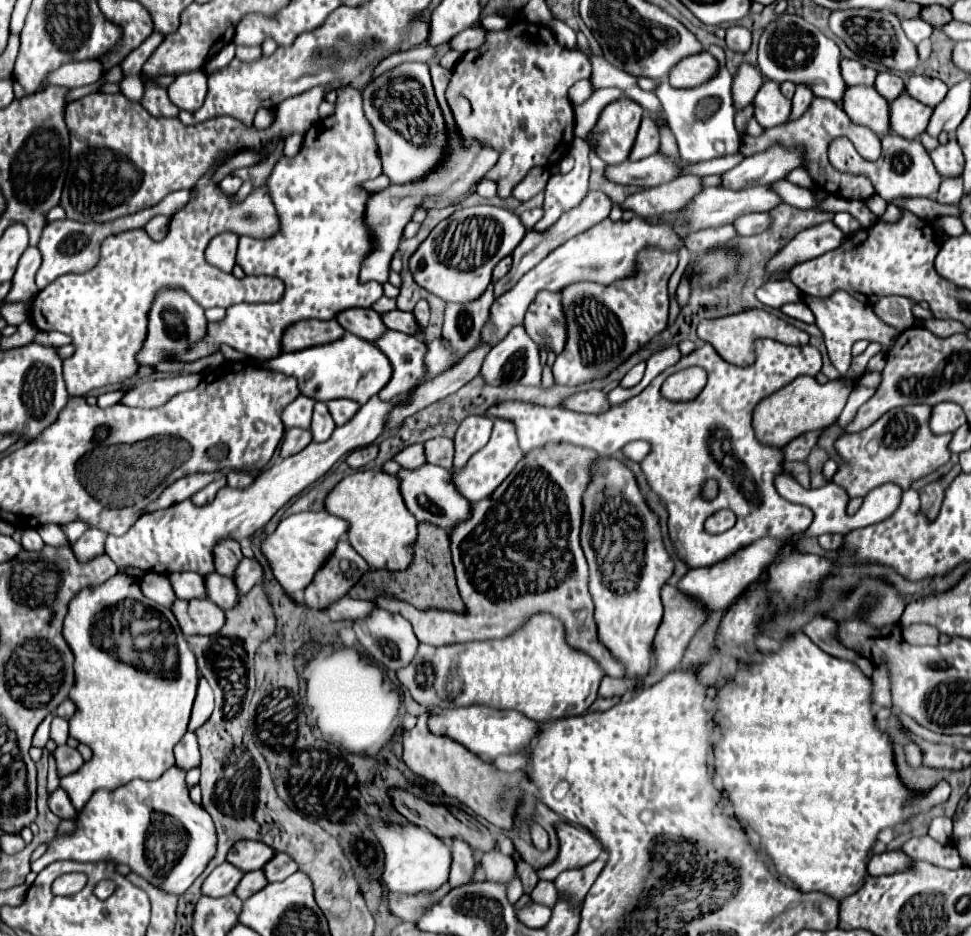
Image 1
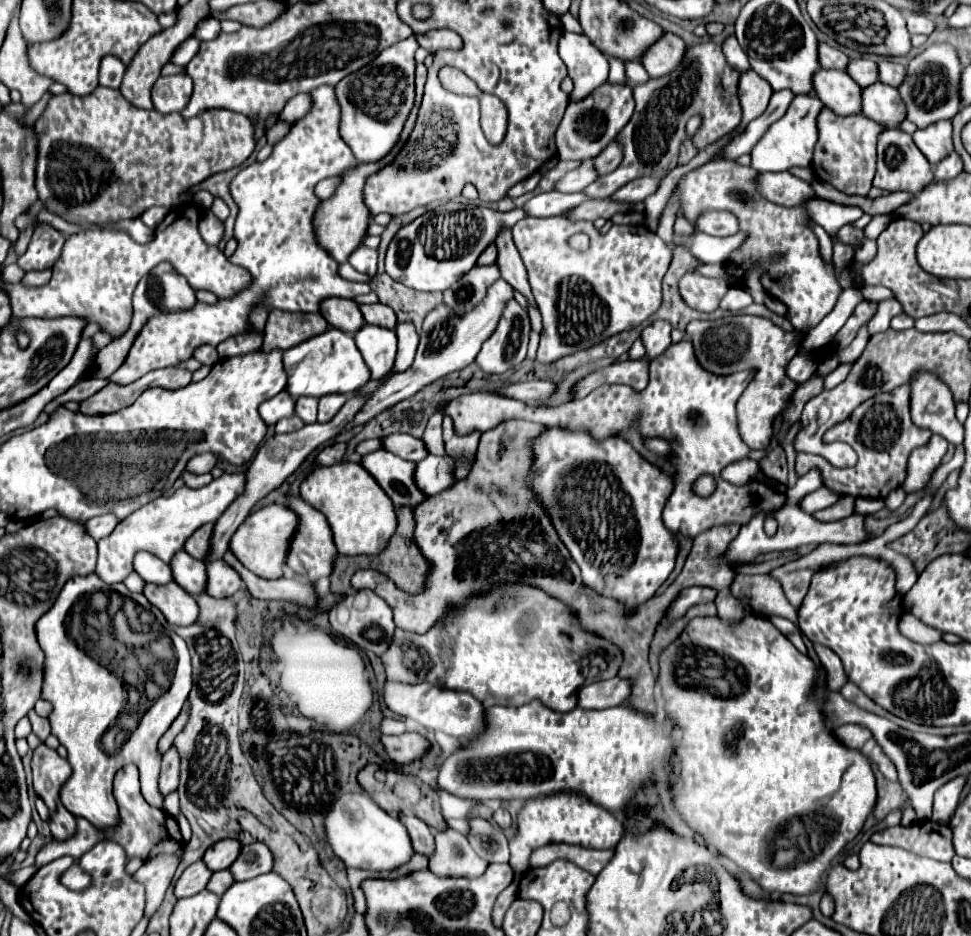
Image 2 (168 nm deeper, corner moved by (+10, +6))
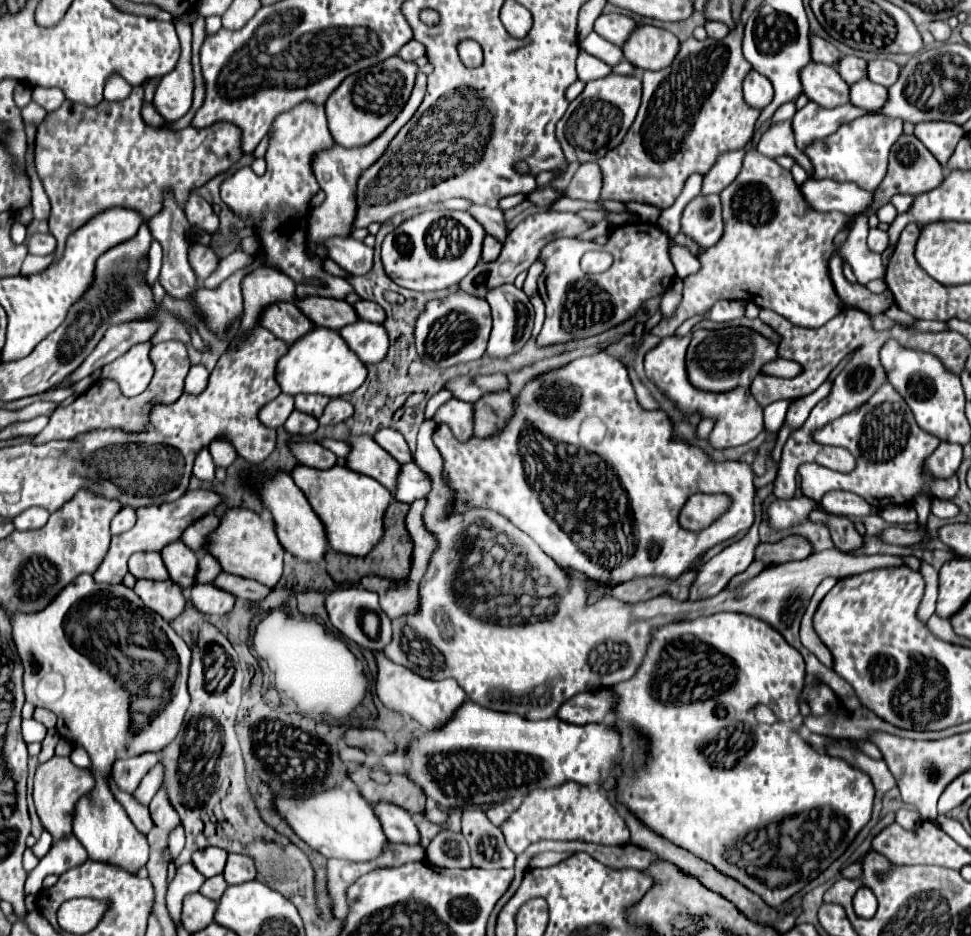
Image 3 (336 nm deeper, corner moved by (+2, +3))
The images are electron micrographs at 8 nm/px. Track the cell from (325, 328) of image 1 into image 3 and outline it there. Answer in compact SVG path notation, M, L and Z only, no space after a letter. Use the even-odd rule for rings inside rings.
M277 302L263 310L261 314L261 326L273 332L279 340L287 342L289 346L297 342L297 338L303 338L307 332L315 328L307 316L301 314L301 310L293 302Z

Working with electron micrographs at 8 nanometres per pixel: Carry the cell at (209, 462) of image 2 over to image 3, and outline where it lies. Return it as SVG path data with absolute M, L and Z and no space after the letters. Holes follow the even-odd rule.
M223 438L211 442L209 452L211 452L213 462L215 462L217 468L229 468L229 466L233 464L233 460L237 458L235 450L231 448L231 442L227 442L227 440L223 440Z

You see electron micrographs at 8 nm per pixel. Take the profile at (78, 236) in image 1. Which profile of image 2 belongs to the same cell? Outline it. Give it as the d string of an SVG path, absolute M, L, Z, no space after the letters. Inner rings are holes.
M37 225L27 251L19 257L19 267L25 271L47 269L59 259L65 237L49 225Z

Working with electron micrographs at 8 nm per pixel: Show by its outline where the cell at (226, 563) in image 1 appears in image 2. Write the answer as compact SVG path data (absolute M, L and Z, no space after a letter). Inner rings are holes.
M207 523L203 527L199 527L199 531L195 531L195 535L189 537L189 541L185 543L185 551L189 551L191 557L195 559L205 559L207 555L207 547L209 547L209 539L211 539L211 531L213 531L213 523Z

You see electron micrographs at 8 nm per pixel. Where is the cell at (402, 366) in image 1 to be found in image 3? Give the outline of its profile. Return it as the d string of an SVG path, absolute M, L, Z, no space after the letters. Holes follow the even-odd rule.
M359 320L359 322L339 330L339 334L343 334L343 340L347 340L349 348L365 364L375 364L375 362L381 362L381 358L387 358L389 334L387 334L385 326Z

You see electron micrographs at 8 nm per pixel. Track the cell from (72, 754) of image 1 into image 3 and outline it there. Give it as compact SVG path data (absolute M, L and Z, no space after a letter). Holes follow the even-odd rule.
M53 756L51 760L37 766L35 784L33 784L33 800L35 800L35 808L41 818L43 828L53 834L53 840L61 840L63 836L71 834L73 808L75 808L77 800L93 788L93 784L95 784L95 780L91 776L91 772L85 768L77 768L69 758Z

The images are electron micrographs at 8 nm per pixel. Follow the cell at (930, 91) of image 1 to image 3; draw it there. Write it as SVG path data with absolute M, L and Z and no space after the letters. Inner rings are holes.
M871 60L867 66L869 72L869 80L881 86L893 86L895 78L899 78L899 66L891 60Z

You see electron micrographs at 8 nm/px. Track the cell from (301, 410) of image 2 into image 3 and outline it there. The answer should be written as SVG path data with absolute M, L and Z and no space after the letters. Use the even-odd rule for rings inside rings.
M297 394L295 396L295 408L299 412L305 412L305 414L311 414L315 418L319 418L327 406L327 398L325 396L319 396L319 394Z

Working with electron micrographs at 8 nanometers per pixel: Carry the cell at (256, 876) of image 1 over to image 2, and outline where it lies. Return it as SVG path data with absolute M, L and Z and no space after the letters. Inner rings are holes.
M223 869L223 871L217 871L217 873L211 875L211 879L209 879L209 883L207 883L205 889L211 891L211 893L215 893L215 895L223 895L223 891L227 891L227 887L231 883L233 883L231 873L227 869Z

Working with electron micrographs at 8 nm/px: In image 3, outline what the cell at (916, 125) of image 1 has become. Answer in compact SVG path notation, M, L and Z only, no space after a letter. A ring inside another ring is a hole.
M859 80L851 84L851 104L867 110L869 114L875 114L875 110L879 110L883 102L887 102L885 86L877 86L869 80Z

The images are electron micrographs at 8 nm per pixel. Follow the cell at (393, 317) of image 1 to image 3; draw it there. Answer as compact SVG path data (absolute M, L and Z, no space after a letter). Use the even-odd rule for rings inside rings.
M361 300L355 306L355 312L361 320L367 322L375 322L375 324L383 324L385 322L385 310L377 304L377 302L369 302L369 300Z

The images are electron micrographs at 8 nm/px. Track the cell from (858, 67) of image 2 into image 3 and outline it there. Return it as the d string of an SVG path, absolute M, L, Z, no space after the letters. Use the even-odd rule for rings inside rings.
M843 56L839 60L839 74L845 82L859 82L859 78L867 78L867 60L859 56Z

